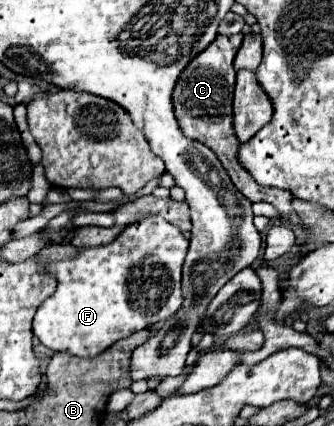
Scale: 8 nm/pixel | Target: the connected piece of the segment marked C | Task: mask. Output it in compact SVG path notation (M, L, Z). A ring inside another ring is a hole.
M243 33L237 35L219 35L205 51L201 51L181 73L175 91L173 91L173 105L175 105L175 115L179 119L179 125L183 133L191 139L199 139L205 143L209 149L215 151L215 155L221 159L225 171L229 173L233 185L249 199L249 201L267 201L271 203L277 211L281 221L305 227L299 219L299 215L291 207L291 193L283 189L273 189L273 187L261 187L257 181L245 171L245 167L237 159L237 151L241 143L235 139L233 131L233 89L235 89L235 69L233 69L233 59L241 47Z

